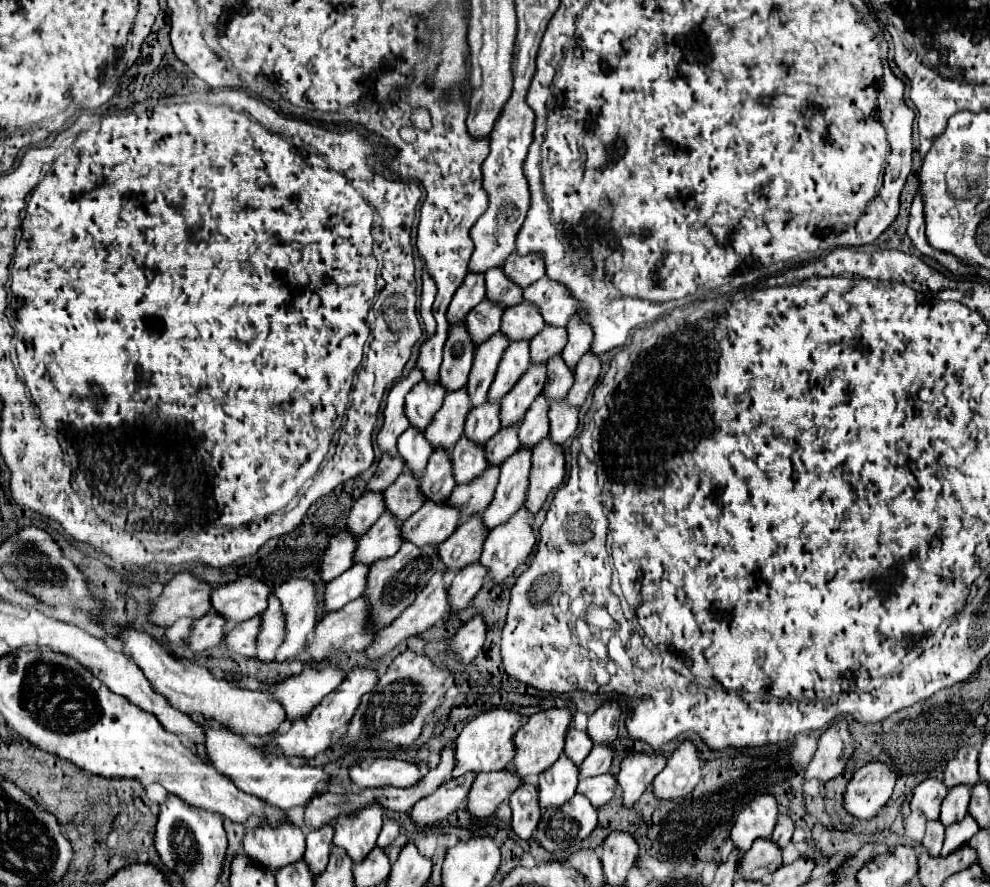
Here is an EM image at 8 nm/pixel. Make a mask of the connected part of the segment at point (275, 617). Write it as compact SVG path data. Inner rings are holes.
M269 596L269 606L261 614L263 616L263 626L257 636L259 640L259 650L257 658L259 660L273 660L277 654L277 648L281 646L281 640L285 640L285 618L281 612L281 602L277 596Z

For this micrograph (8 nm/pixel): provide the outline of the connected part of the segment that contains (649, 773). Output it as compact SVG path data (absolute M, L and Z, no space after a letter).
M631 752L627 758L623 758L617 782L623 788L623 804L627 808L639 800L639 796L647 790L653 778L665 768L665 762L667 758L661 752Z

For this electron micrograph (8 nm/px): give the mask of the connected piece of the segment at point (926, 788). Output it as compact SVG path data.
M927 778L925 782L921 782L911 796L911 808L921 810L927 818L939 818L939 808L941 802L947 794L947 788L941 780L937 778Z

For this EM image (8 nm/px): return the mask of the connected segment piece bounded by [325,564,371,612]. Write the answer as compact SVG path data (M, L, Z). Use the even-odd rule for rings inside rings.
M353 564L341 576L331 580L325 590L325 608L333 612L343 608L347 602L359 598L365 592L369 568L371 566L367 564Z

